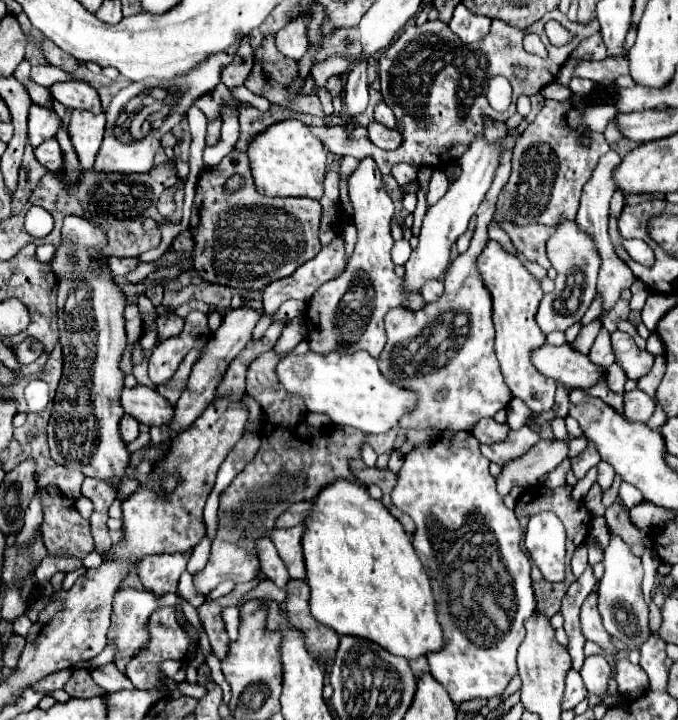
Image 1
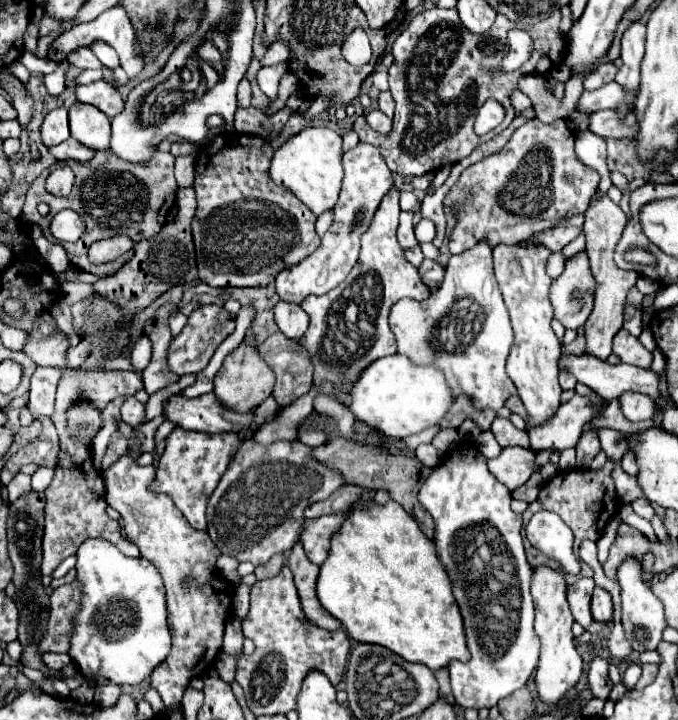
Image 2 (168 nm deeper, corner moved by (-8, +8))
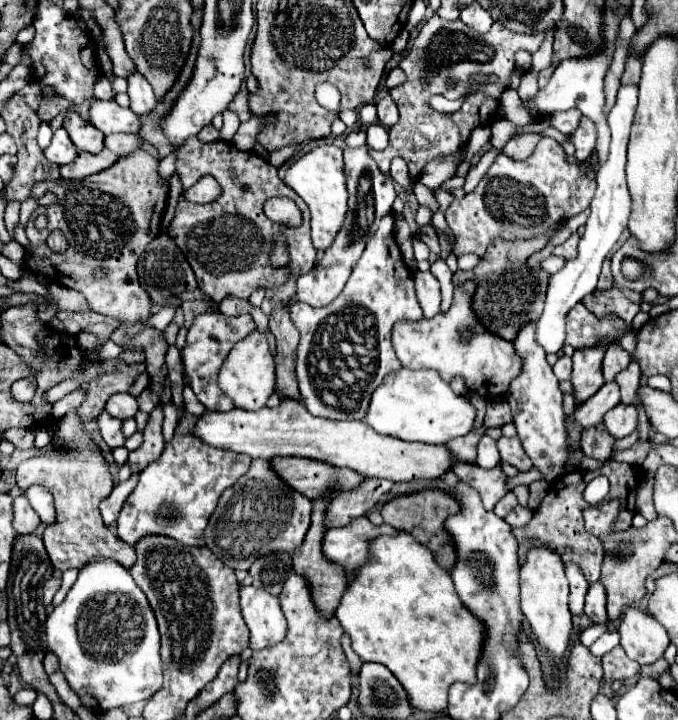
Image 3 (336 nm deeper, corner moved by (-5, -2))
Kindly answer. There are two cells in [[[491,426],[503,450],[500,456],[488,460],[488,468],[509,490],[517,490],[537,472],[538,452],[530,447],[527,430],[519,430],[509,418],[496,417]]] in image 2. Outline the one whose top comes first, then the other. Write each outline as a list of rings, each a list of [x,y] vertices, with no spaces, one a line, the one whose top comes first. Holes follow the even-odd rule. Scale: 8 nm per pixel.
[[[496,417],[491,426],[492,435],[502,448],[507,446],[530,447],[527,430],[519,430],[509,418]]]
[[[507,446],[500,456],[488,460],[488,468],[497,480],[514,491],[528,482],[533,472],[537,472],[536,458],[538,452],[531,447]]]

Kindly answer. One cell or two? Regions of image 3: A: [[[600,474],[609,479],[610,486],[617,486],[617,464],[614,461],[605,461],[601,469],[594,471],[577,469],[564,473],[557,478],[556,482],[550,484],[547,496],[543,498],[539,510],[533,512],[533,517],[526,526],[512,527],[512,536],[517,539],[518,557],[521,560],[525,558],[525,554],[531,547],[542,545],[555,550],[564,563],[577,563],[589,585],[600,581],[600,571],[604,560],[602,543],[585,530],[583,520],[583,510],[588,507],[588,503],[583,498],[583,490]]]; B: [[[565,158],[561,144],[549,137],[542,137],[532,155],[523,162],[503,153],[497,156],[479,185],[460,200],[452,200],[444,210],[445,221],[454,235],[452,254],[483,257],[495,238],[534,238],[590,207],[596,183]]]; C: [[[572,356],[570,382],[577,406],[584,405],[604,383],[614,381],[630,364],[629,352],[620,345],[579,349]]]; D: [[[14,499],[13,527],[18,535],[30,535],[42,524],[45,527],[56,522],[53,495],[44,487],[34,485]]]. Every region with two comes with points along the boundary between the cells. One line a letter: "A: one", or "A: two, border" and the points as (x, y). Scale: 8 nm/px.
A: one
B: one
C: two, border (606, 347), (601, 360), (601, 372), (605, 382)
D: two, border (24, 494), (34, 509), (41, 523)

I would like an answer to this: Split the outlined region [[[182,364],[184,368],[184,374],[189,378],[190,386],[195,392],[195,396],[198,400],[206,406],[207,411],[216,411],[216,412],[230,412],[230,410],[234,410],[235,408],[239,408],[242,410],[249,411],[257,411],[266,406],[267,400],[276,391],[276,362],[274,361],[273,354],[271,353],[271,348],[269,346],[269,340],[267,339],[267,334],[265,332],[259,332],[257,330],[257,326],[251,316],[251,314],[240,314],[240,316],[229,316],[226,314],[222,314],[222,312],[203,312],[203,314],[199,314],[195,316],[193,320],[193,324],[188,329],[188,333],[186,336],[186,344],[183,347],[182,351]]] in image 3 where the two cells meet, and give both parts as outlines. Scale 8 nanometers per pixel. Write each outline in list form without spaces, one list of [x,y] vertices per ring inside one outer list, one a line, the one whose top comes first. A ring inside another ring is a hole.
[[[203,312],[195,316],[193,324],[188,329],[186,344],[182,351],[184,374],[189,378],[190,386],[198,400],[206,406],[207,411],[230,412],[236,408],[235,403],[221,390],[218,376],[225,359],[237,342],[243,340],[247,334],[255,331],[257,326],[251,314],[229,316],[222,312]]]
[[[255,330],[231,349],[218,376],[219,386],[235,403],[236,408],[257,411],[266,406],[267,400],[276,391],[276,362],[265,332]]]

